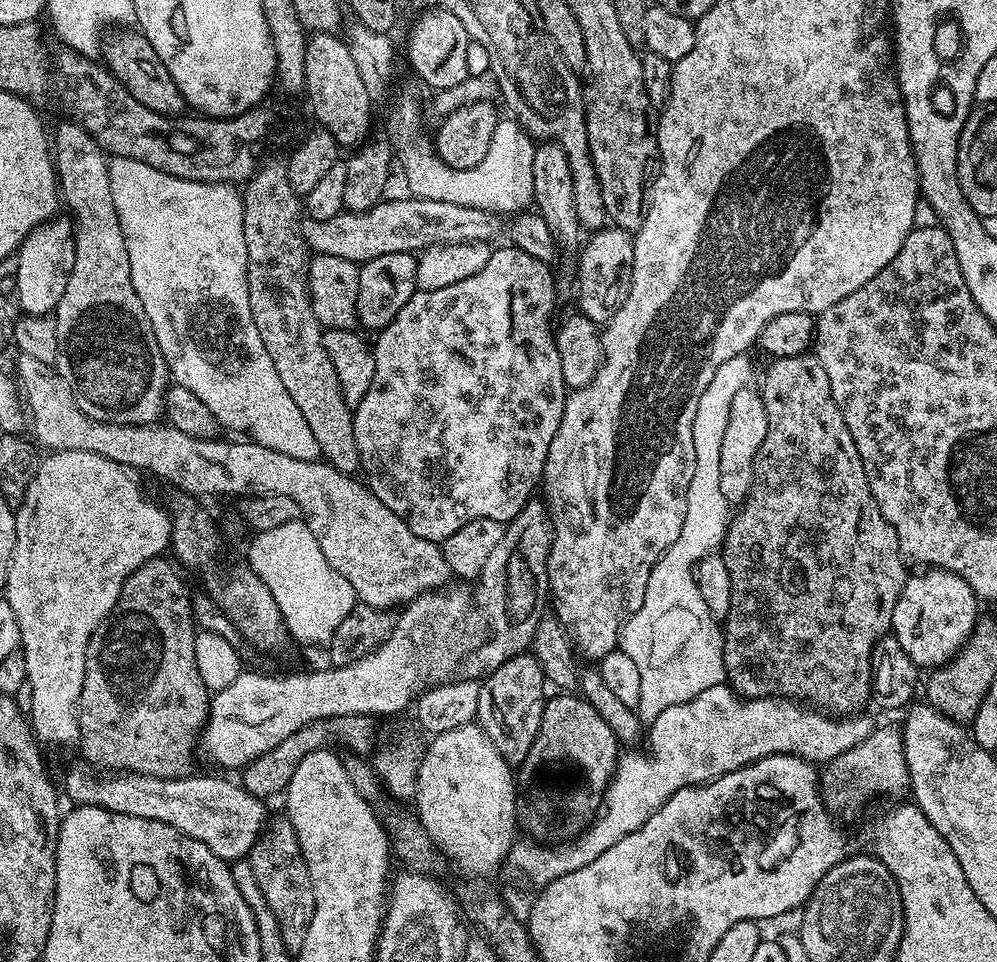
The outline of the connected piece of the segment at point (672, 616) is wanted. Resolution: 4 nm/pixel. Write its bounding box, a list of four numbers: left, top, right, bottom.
[619,355,752,722]

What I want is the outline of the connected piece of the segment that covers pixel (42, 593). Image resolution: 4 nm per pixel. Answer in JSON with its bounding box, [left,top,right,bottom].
[6,450,172,745]

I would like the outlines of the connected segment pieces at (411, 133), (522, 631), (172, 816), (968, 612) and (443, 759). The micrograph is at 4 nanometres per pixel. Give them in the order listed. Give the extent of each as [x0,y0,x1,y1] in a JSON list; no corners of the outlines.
[[390,100,536,214],[462,498,552,681],[62,762,266,862],[891,567,978,670],[414,722,518,876]]

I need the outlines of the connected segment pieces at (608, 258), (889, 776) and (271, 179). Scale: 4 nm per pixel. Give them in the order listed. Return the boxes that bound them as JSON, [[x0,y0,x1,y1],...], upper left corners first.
[[574,226,634,326],[819,727,909,809],[242,159,361,474]]

